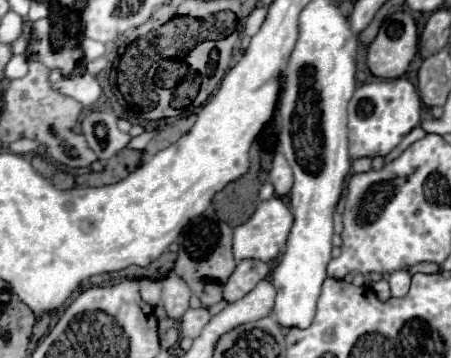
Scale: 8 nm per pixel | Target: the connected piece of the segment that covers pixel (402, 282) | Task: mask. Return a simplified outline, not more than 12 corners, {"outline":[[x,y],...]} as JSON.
{"outline":[[394,271],[388,279],[392,297],[404,297],[412,275]]}

